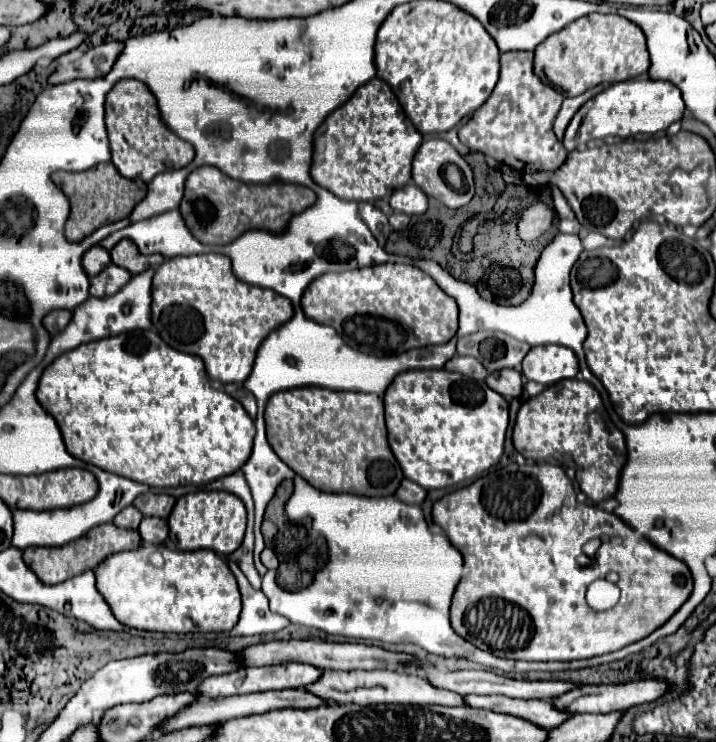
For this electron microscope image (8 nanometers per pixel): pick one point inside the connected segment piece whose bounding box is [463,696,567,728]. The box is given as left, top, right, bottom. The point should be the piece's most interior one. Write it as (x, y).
(540, 712)

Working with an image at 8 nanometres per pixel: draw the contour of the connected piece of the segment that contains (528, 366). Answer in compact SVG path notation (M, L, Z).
M535 346L523 360L523 376L543 386L565 378L575 378L579 372L573 350L565 346Z

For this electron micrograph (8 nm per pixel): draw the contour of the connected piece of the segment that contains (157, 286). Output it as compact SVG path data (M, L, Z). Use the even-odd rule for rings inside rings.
M197 254L197 256L175 256L167 260L153 276L153 304L151 320L155 332L175 350L195 354L205 362L205 370L211 380L245 382L251 374L255 352L267 334L293 316L293 306L285 296L273 290L257 288L235 278L231 260L223 254Z

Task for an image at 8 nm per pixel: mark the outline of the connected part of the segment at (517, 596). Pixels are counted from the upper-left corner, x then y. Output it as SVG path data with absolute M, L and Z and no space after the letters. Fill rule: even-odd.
M515 462L507 464L505 468L499 468L499 470L493 470L481 478L477 478L473 484L461 488L461 490L455 490L451 494L445 494L441 500L437 500L433 504L433 522L439 524L443 528L443 532L447 534L447 538L455 544L455 548L461 552L463 556L463 562L465 562L465 568L463 568L463 576L455 588L455 594L453 594L453 602L451 602L451 610L449 610L449 620L451 620L451 628L463 638L463 640L469 640L473 646L485 650L485 652L493 652L493 656L499 656L499 658L509 658L509 660L581 660L581 658L593 658L593 656L601 656L601 654L607 654L607 652L615 652L619 648L625 648L645 636L649 636L655 628L659 628L661 624L665 624L669 620L669 616L673 616L673 612L679 610L679 606L689 598L691 590L693 590L693 578L691 578L691 572L689 568L661 552L659 548L655 548L649 540L641 538L637 532L633 532L633 528L629 528L621 518L617 518L615 514L611 512L605 512L597 506L587 506L587 504L579 504L577 498L575 498L575 490L573 490L573 484L569 480L569 476L565 474L565 470L557 464L525 464L525 466L519 466ZM589 540L601 540L601 546L599 550L595 552L593 556L593 564L591 566L579 566L577 564L577 556L583 552L583 546L589 542ZM609 572L617 572L619 574L619 590L621 590L621 598L619 602L609 608L609 610L593 610L587 600L585 600L585 592L587 592L587 586L593 582L593 580L599 580L599 578L605 578Z

